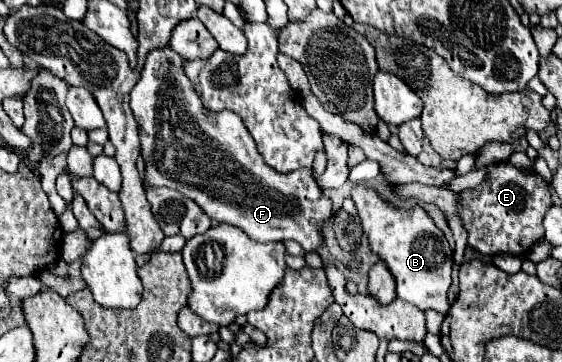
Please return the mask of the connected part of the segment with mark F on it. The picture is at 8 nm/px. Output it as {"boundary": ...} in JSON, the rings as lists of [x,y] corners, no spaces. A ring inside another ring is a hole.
{"boundary":[[[169,47],[155,49],[147,55],[141,79],[131,91],[131,109],[139,123],[141,155],[145,159],[145,185],[179,189],[185,197],[193,199],[213,223],[231,223],[241,227],[255,241],[297,241],[307,253],[319,251],[325,245],[323,225],[331,221],[331,199],[315,183],[311,169],[297,169],[291,173],[279,173],[271,169],[263,155],[257,151],[257,143],[247,131],[243,119],[229,110],[209,113],[193,89],[191,79],[183,73],[183,59]]]}

